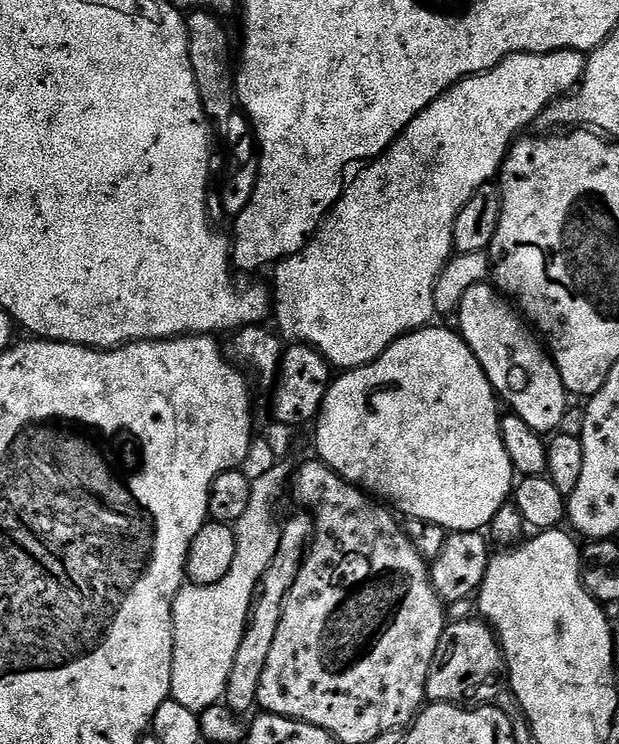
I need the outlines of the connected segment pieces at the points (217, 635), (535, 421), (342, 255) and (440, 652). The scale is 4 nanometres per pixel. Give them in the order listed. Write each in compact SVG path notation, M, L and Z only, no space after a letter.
M272 532L253 533L250 540L240 547L222 582L214 582L214 586L188 584L180 589L172 607L174 658L171 699L182 702L182 706L190 706L190 710L197 714L223 701L230 666L248 626L254 590L259 589L266 566L270 566L270 558L274 558L276 541Z
M485 282L466 290L466 298L462 298L458 309L459 316L458 331L478 358L497 397L505 405L508 403L512 407L509 409L534 431L555 433L570 408L570 393L545 345L521 319L517 309L491 283Z
M516 52L513 56L507 56L502 62L498 62L498 66L494 66L489 72L479 72L476 76L468 76L465 80L459 80L453 88L448 89L434 102L430 102L430 106L426 106L426 110L418 113L405 126L400 137L389 146L388 150L381 156L375 157L365 167L369 167L365 172L360 172L353 180L351 177L347 181L346 187L340 193L340 200L320 221L316 235L312 237L307 246L298 254L288 256L275 265L277 324L275 327L278 329L279 335L284 338L289 336L289 341L295 342L297 345L308 345L316 349L329 362L335 362L335 360L367 362L378 359L398 338L402 338L418 328L431 325L433 323L432 316L437 315L434 306L434 286L441 270L447 266L448 261L454 255L452 231L459 211L470 202L480 187L487 185L497 175L498 169L503 165L504 157L508 154L508 149L512 147L521 133L535 125L538 114L542 114L542 110L546 110L546 106L550 106L553 100L559 100L562 94L571 93L579 85L580 79L584 77L585 59L586 56L583 52Z
M475 619L456 620L453 624L451 621L445 627L430 666L430 674L426 678L426 697L429 701L488 706L499 697L506 680L504 649L495 631L483 619Z

